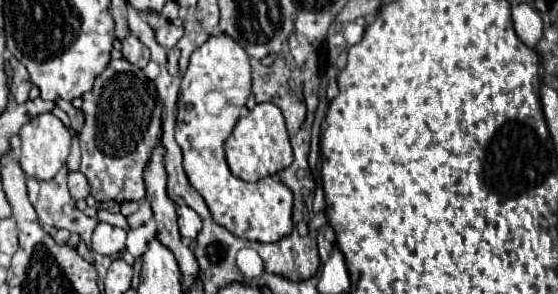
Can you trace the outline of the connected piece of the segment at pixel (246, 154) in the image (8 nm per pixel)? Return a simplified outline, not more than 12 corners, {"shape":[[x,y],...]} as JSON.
{"shape":[[274,104],[240,116],[224,142],[246,182],[292,164],[284,116]]}

